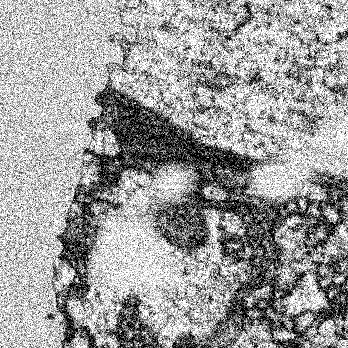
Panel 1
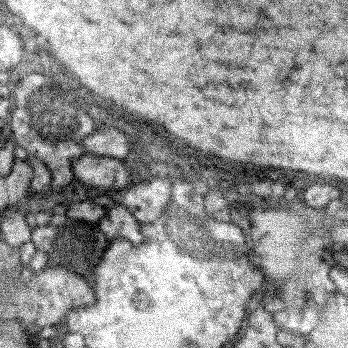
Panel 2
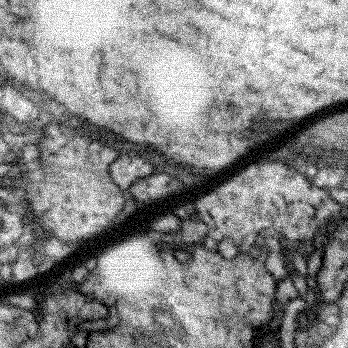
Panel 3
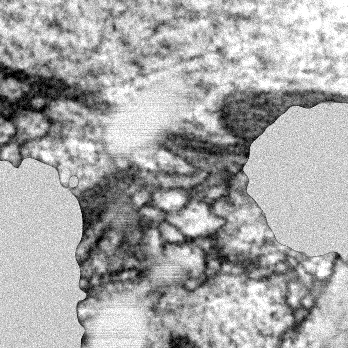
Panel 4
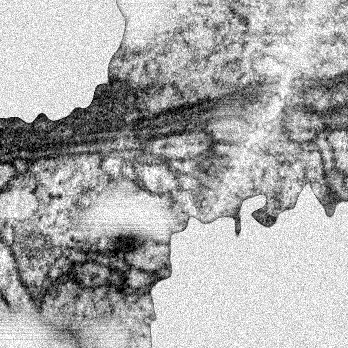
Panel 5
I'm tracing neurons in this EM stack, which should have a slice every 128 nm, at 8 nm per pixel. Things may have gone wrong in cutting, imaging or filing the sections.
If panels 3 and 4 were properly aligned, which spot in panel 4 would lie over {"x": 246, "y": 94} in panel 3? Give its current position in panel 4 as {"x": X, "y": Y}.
{"x": 237, "y": 76}

